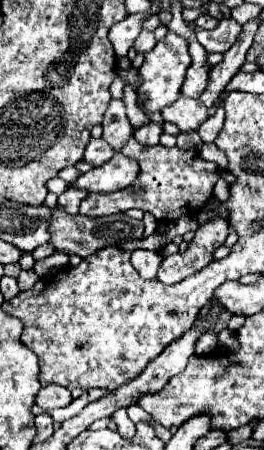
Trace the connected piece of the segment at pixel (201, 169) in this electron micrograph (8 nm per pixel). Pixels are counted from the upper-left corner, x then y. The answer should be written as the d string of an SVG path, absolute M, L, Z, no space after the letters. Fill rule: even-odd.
M133 135L131 139L123 145L123 155L129 155L139 161L141 173L135 179L131 187L125 187L115 193L93 193L87 195L81 201L79 213L89 215L89 217L103 217L103 215L113 215L113 213L123 213L129 209L141 209L145 213L151 213L157 221L175 221L183 215L199 213L213 197L213 187L219 179L217 163L201 159L201 155L193 149L179 149L179 147L163 147L163 145L153 145L145 147L141 145Z

